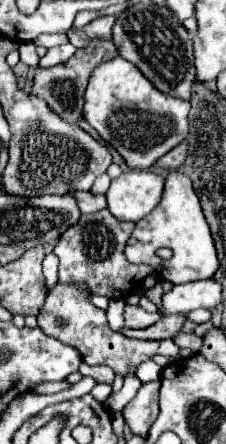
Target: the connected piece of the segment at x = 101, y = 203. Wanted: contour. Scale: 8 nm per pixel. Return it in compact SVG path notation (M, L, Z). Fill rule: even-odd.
M76 192L76 194L70 194L76 198L78 202L78 208L82 214L88 214L88 212L96 212L96 210L102 210L106 208L106 196L104 194L92 194L92 192Z

